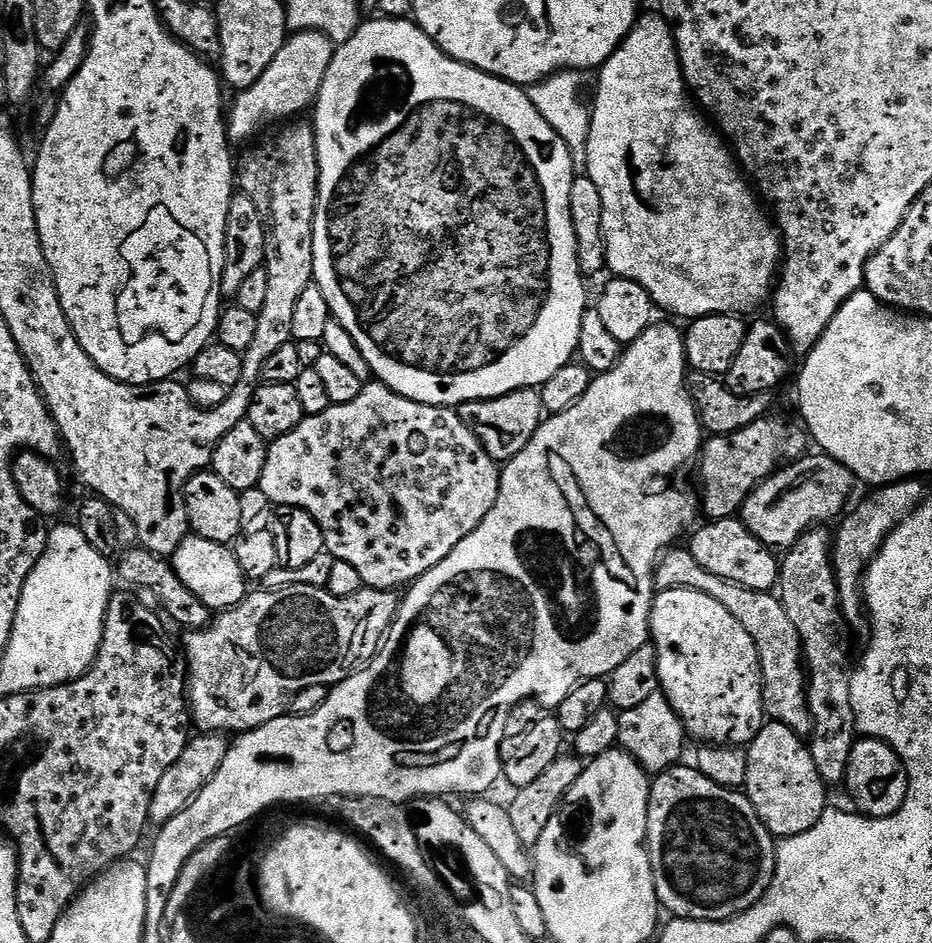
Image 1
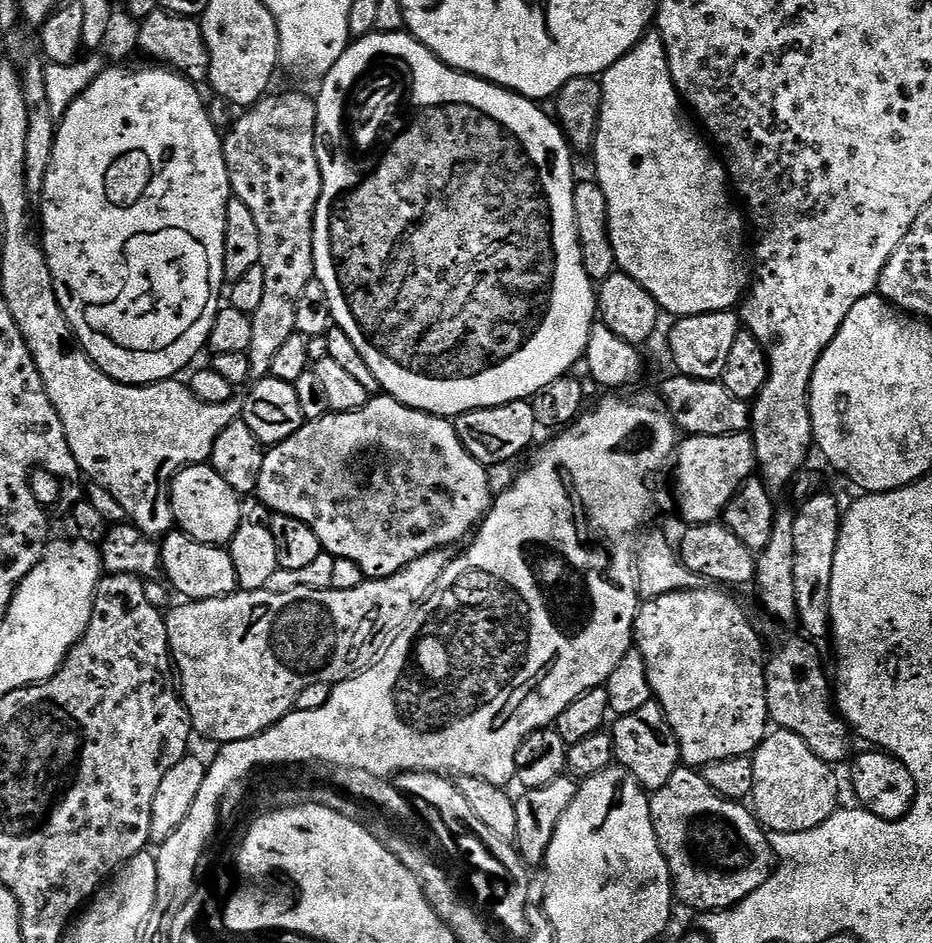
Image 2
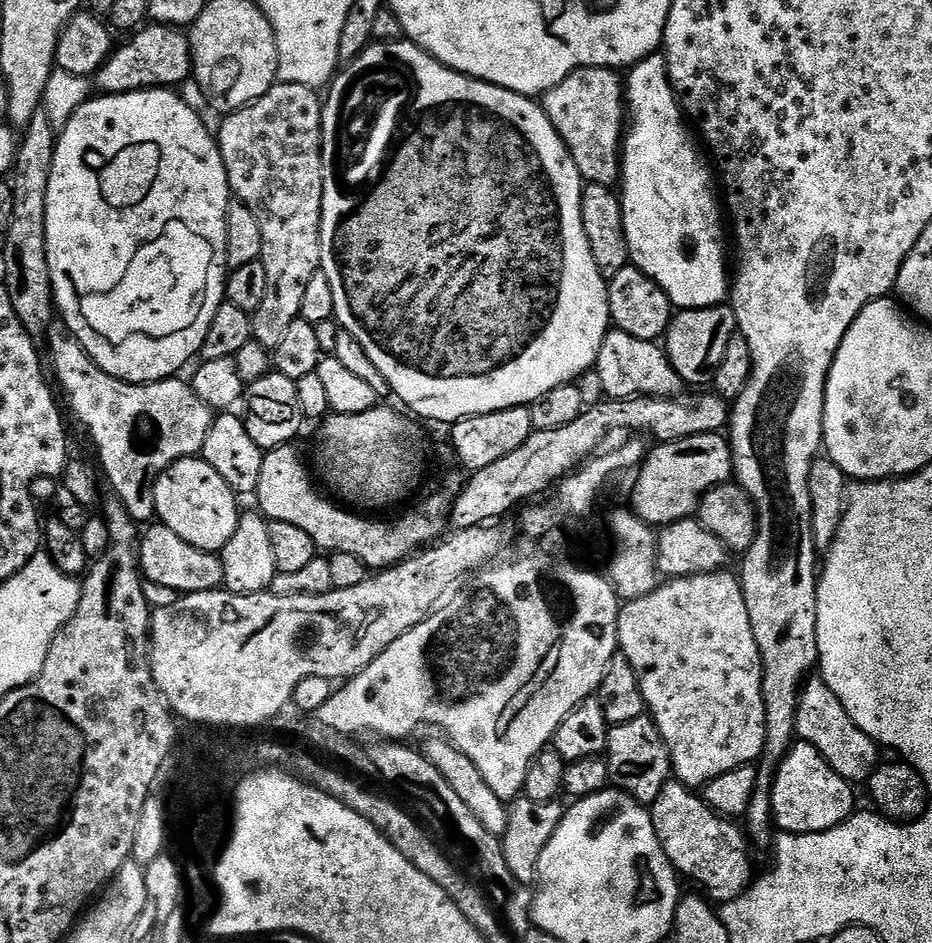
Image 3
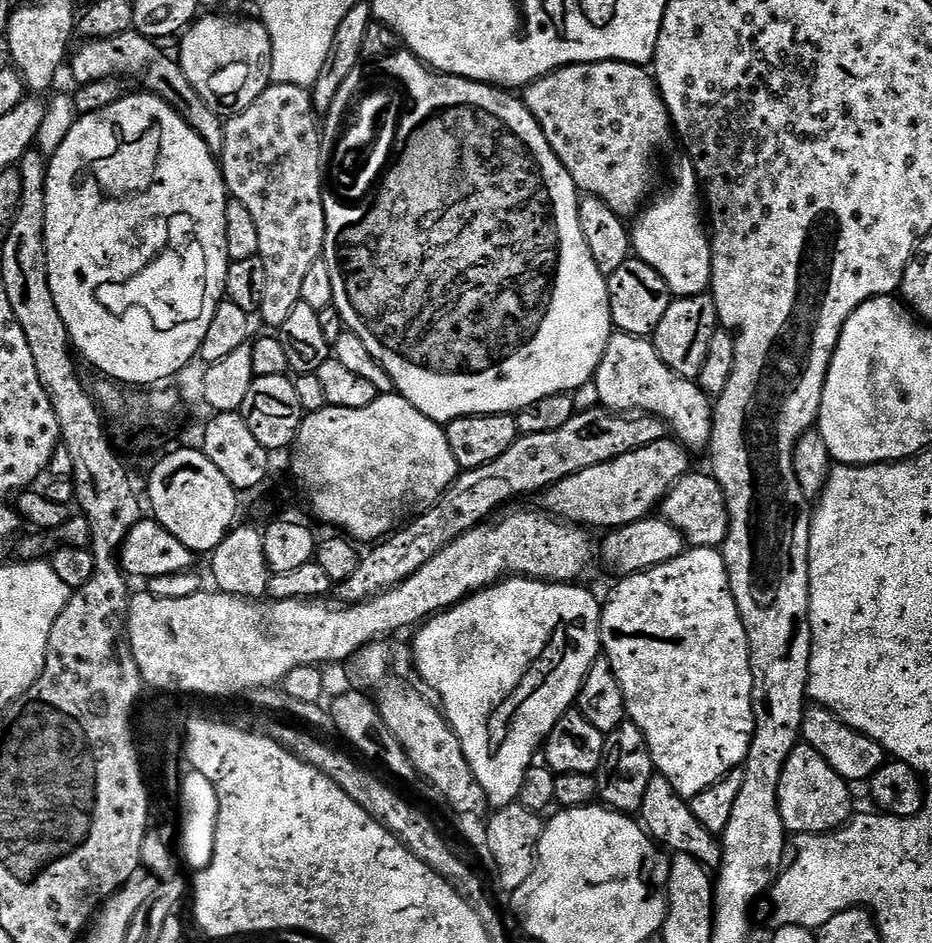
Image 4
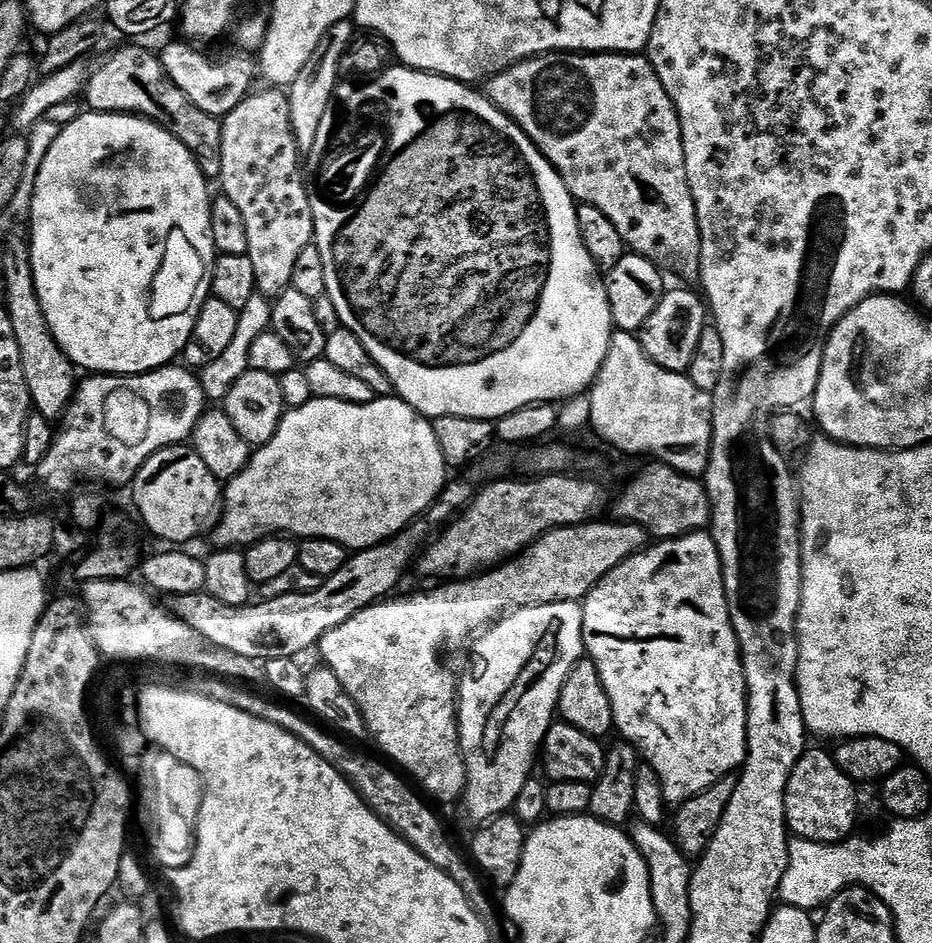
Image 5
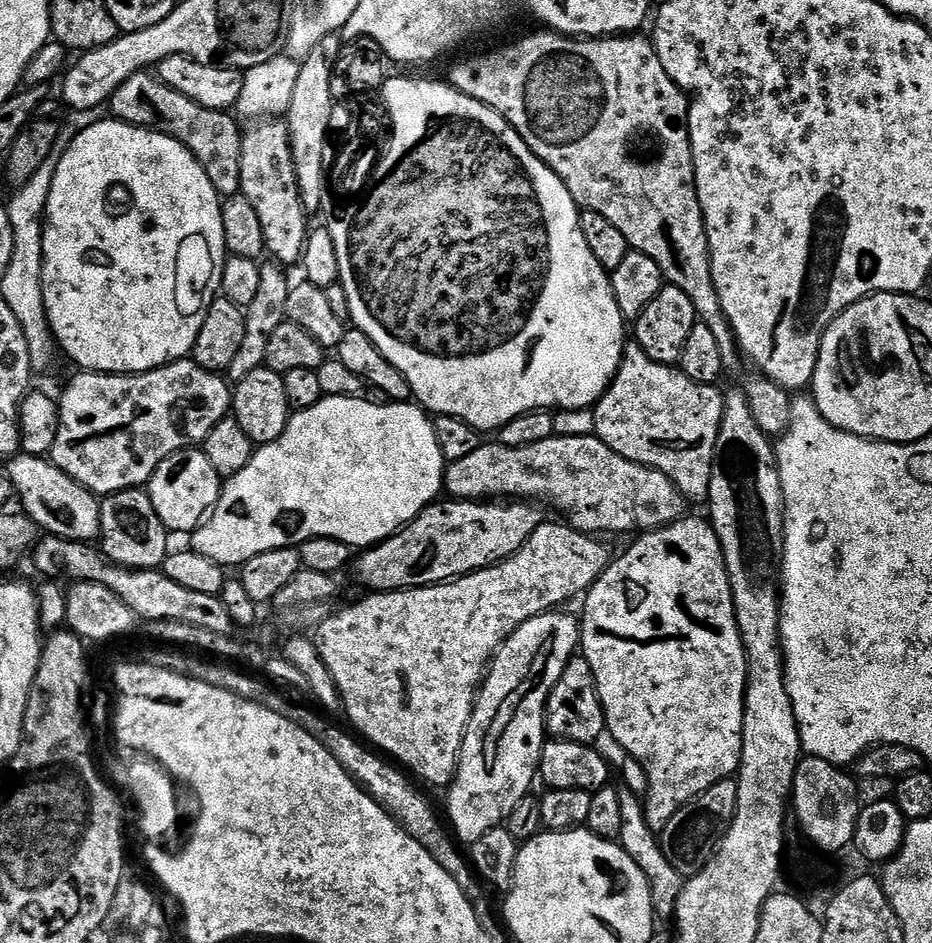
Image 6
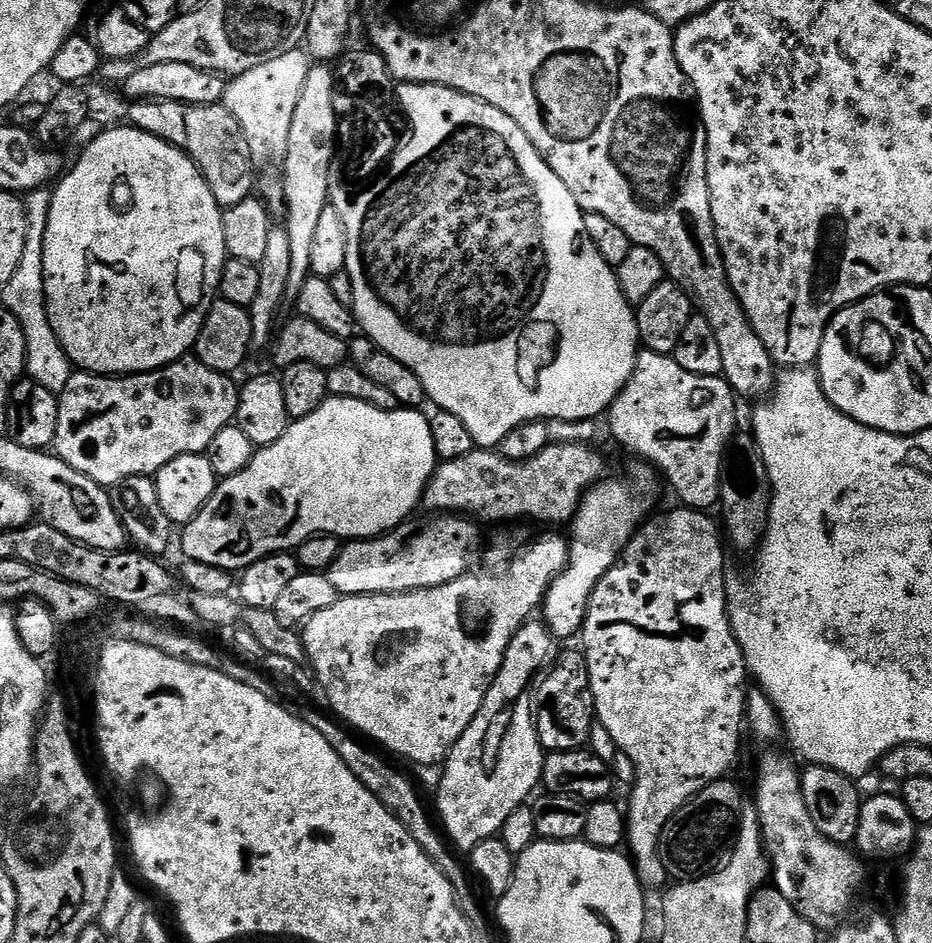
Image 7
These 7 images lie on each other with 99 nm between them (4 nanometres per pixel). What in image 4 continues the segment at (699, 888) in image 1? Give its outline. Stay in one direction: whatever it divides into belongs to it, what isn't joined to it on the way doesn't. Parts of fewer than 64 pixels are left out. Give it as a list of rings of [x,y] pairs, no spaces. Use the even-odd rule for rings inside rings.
[[[653,775],[650,786],[646,786],[646,798],[642,798],[638,816],[644,831],[661,849],[669,848],[672,854],[688,854],[709,870],[719,869],[721,841],[710,830],[706,830],[698,818],[694,818],[691,803],[680,797],[664,776]]]

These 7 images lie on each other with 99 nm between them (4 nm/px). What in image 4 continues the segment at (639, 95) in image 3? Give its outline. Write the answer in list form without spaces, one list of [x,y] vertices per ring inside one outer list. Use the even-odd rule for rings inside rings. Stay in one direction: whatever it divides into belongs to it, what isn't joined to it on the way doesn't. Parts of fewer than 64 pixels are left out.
[[[683,163],[676,168],[676,185],[660,197],[657,195],[635,217],[636,225],[633,223],[630,228],[635,259],[653,268],[676,298],[703,296],[712,282],[712,242],[702,219],[702,189],[691,163]]]

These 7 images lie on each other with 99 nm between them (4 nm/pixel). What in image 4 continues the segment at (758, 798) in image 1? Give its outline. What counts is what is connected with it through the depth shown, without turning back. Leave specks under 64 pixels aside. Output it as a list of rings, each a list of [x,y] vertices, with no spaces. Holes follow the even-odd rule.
[[[803,742],[797,744],[790,758],[786,758],[786,766],[782,766],[782,778],[778,782],[778,810],[785,829],[792,834],[823,834],[845,827],[852,812],[852,792],[848,788],[851,788],[849,781],[840,777],[830,762],[818,754],[818,750]]]

